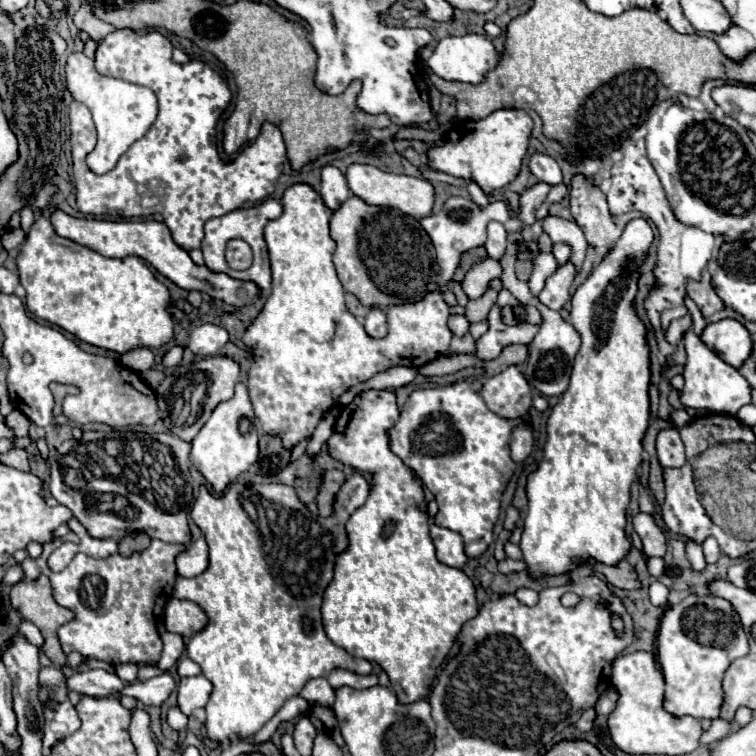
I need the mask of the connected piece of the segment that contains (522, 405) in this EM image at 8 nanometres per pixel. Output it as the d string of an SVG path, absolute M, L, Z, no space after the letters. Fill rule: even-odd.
M516 366L506 368L500 376L486 378L482 396L494 414L510 420L522 420L532 406L530 386Z

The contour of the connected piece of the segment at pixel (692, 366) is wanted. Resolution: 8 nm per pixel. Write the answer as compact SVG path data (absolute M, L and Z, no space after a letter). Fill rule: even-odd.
M686 330L684 336L686 346L686 364L684 364L684 388L682 388L682 404L690 408L706 408L716 414L734 416L742 406L752 402L752 386L750 382L730 364L720 360L696 334L694 330Z

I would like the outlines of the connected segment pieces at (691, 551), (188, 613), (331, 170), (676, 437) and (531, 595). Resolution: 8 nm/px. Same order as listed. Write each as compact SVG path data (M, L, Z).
M692 540L686 542L686 552L688 552L688 560L692 564L692 568L696 572L702 572L706 568L706 560L704 560L704 554L702 554L702 548L698 544L694 544Z
M178 598L168 600L164 610L164 624L168 632L190 638L194 632L200 632L206 626L206 622L208 618L198 604Z
M324 166L322 168L320 194L324 198L324 204L330 210L336 210L352 194L350 188L348 188L348 184L346 184L344 174L336 166Z
M676 428L660 430L656 438L656 450L658 450L658 460L664 468L680 468L686 462L684 444Z
M518 588L518 590L516 590L516 598L518 598L520 602L524 602L526 606L534 606L536 600L538 600L538 592L534 592L534 590L530 590L530 588Z

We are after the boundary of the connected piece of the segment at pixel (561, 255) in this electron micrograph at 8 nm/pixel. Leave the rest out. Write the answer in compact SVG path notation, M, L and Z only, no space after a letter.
M560 242L560 244L554 244L552 254L554 254L554 258L556 258L558 266L564 266L564 264L570 260L572 250L570 250L570 246L568 246L568 244L562 244L562 242Z

